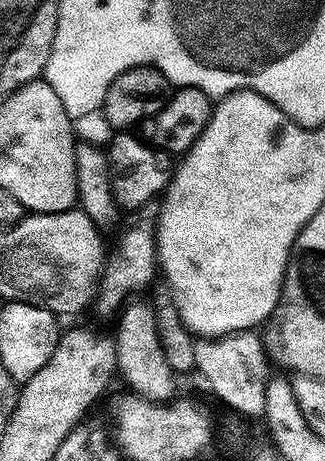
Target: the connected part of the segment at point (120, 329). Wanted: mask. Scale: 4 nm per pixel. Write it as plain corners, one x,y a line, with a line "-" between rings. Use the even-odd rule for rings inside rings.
137,299
126,304
119,320
116,322
117,333
117,368
120,376
130,385
132,392
146,401
169,403
178,396
177,381
173,369
167,363
163,343
160,342
159,323
156,322
156,311
148,300

